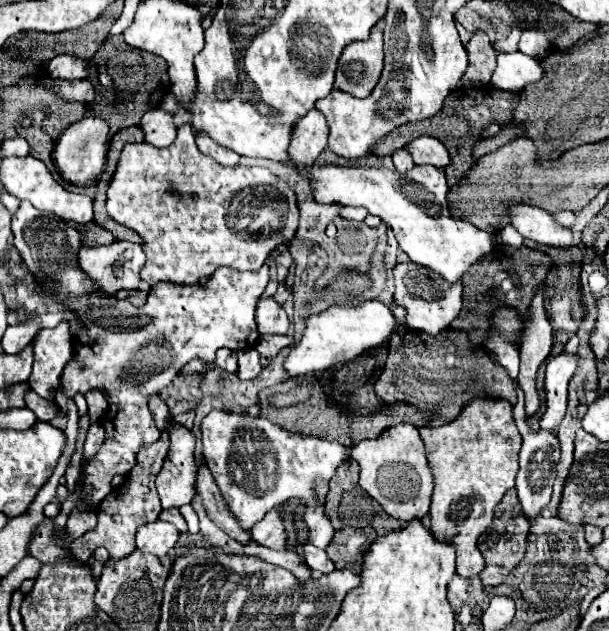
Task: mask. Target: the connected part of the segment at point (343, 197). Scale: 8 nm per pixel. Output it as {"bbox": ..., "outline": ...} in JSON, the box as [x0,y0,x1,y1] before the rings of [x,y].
{"bbox":[296,165,494,283],"outline":[[[304,165],[296,167],[306,173],[316,203],[340,203],[366,207],[370,215],[380,217],[390,225],[396,241],[408,257],[432,271],[440,273],[446,281],[454,283],[470,265],[488,255],[494,247],[492,235],[476,229],[468,221],[452,221],[446,205],[446,175],[444,169],[432,165],[414,165],[408,173],[388,171],[384,167],[340,167],[340,165]]]}

